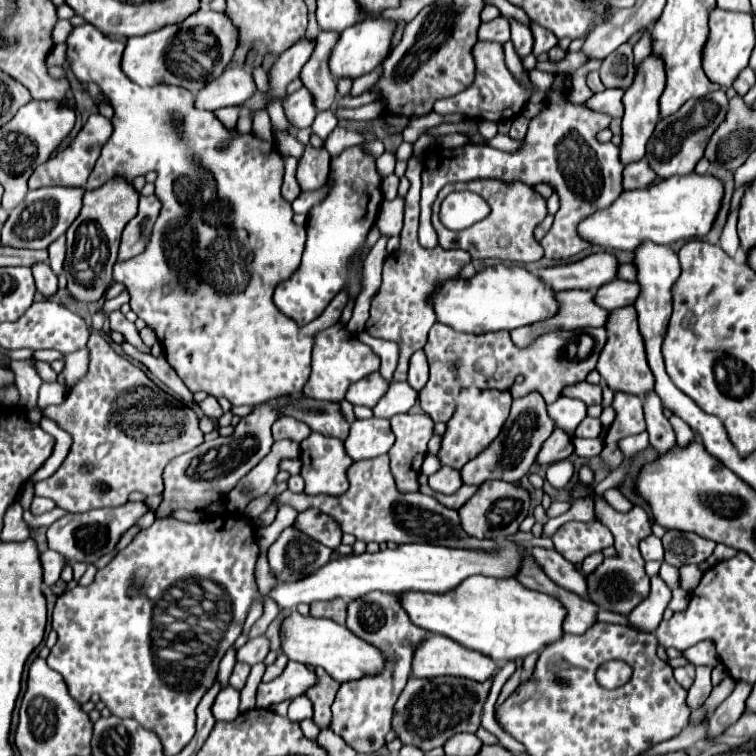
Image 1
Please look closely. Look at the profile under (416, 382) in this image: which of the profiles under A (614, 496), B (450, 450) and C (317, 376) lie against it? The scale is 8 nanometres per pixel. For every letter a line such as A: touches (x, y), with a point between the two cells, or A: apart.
A: apart
B: apart
C: apart

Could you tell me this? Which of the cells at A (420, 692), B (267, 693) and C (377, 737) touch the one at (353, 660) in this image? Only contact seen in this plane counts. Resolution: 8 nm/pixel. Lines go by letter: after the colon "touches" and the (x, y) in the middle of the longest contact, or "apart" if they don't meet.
A: apart
B: touches (298, 661)
C: touches (371, 645)

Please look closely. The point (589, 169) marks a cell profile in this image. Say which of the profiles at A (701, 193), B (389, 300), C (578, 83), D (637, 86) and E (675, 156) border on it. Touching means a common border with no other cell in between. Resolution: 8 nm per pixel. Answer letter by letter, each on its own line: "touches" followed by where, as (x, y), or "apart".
A: touches (592, 214)
B: touches (420, 211)
C: touches (572, 100)
D: touches (619, 157)
E: apart

